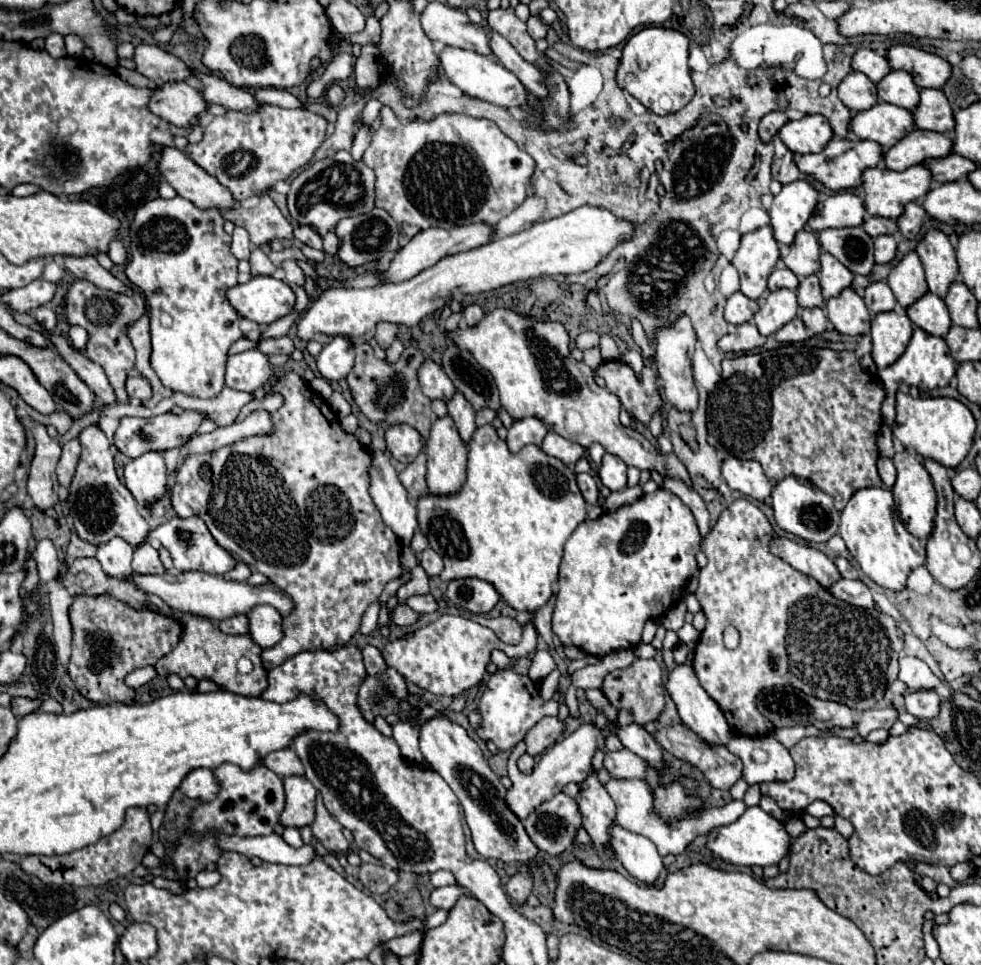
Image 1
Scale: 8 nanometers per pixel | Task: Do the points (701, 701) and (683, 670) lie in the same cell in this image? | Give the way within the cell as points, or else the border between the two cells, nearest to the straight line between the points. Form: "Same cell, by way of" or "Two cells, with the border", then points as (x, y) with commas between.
Same cell, by way of (691, 687)

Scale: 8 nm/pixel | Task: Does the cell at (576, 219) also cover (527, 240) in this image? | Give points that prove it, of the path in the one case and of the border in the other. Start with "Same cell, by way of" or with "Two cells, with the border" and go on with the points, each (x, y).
Same cell, by way of (553, 230)

